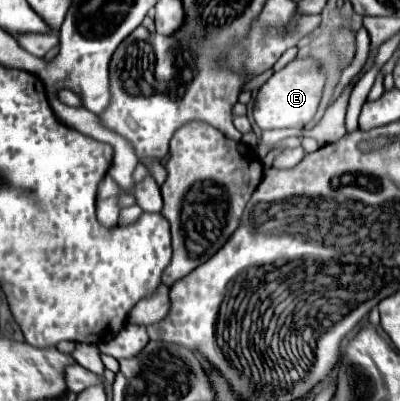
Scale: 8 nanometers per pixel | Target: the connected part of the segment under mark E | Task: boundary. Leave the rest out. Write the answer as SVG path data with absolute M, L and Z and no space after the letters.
M309 57L303 59L293 59L289 65L285 65L281 71L273 73L273 77L269 81L265 81L255 97L253 103L253 119L257 123L259 129L303 129L315 115L321 93L323 93L323 85L325 85L325 75L319 71L317 63Z

